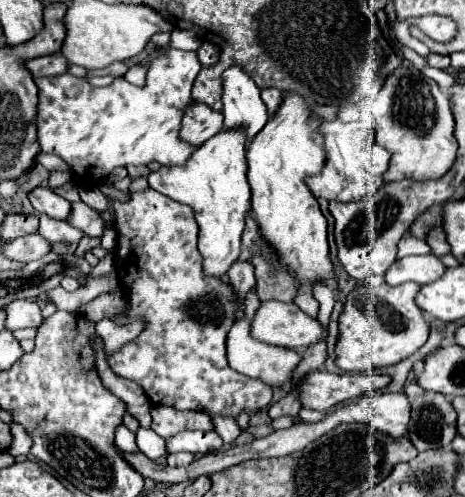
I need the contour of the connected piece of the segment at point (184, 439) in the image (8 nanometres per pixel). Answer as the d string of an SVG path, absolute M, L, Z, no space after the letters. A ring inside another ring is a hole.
M180 432L166 442L166 452L194 452L194 454L208 454L208 452L218 452L222 448L222 438L216 432Z

